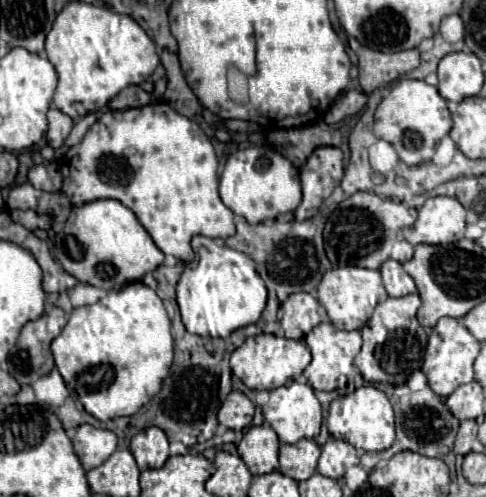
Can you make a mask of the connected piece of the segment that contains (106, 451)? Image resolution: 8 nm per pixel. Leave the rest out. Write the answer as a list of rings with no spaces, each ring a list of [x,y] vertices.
[[[80,425],[72,439],[74,451],[86,471],[102,465],[118,447],[116,433],[108,429],[96,429],[92,425]]]

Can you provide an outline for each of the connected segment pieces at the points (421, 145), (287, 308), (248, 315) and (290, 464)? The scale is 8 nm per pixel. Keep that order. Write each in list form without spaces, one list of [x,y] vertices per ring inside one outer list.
[[[400,79],[390,89],[390,95],[380,101],[374,113],[376,137],[392,143],[398,157],[406,165],[418,165],[424,159],[432,159],[436,151],[436,143],[444,135],[448,135],[450,127],[452,127],[452,117],[438,89],[426,85],[424,81],[414,81],[414,79]]]
[[[292,293],[282,305],[282,329],[288,339],[304,339],[312,327],[326,321],[326,311],[310,293]]]
[[[204,235],[192,239],[192,249],[194,259],[186,263],[176,285],[176,301],[186,329],[200,337],[228,337],[232,331],[256,323],[266,305],[266,285],[258,275],[254,261],[246,253]]]
[[[300,439],[298,443],[280,445],[280,471],[296,481],[304,481],[316,473],[320,445],[314,439]]]

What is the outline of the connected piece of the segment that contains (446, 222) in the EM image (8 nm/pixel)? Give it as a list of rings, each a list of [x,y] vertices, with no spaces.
[[[430,197],[418,211],[418,219],[412,227],[404,229],[408,243],[454,243],[464,237],[466,209],[456,197]]]

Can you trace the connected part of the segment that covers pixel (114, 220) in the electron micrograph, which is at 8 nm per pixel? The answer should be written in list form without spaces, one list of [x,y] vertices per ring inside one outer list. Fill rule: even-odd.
[[[98,199],[72,209],[64,229],[60,227],[56,233],[54,245],[54,255],[66,273],[80,283],[106,291],[140,281],[146,273],[152,273],[164,263],[164,253],[156,247],[136,215],[116,199]]]

